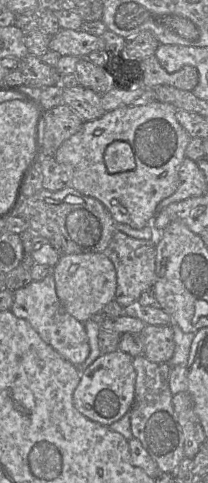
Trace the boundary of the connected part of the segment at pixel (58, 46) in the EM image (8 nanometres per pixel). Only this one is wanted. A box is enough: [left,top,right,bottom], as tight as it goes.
[48,29,106,59]

